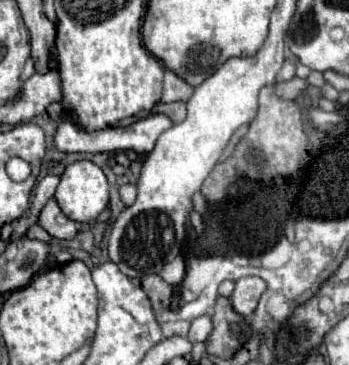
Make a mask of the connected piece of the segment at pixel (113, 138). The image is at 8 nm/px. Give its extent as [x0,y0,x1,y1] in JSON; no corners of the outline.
[54,114,172,154]

